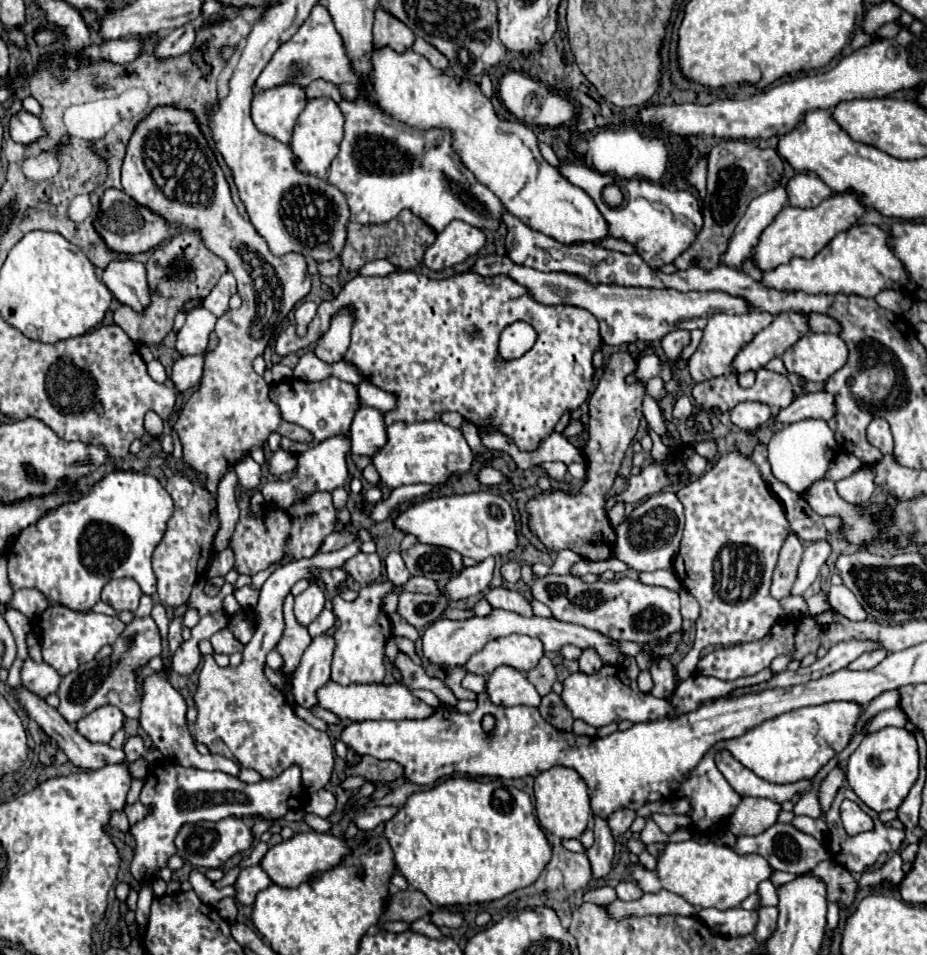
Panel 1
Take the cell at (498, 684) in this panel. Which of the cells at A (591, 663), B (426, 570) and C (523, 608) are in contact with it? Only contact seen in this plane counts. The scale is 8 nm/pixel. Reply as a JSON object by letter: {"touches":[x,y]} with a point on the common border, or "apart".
{"A":"apart","B":"apart","C":"apart"}

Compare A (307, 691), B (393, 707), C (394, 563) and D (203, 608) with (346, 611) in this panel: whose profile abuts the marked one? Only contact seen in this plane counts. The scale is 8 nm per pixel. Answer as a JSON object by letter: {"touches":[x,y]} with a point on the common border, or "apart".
{"A":{"touches":[332,657]},"B":{"touches":[355,682]},"C":{"touches":[393,583]},"D":"apart"}

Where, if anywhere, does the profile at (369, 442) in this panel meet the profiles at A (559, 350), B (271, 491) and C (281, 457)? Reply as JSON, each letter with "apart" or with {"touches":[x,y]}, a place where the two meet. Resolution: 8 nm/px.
{"A":{"touches":[383,419]},"B":{"touches":[349,444]},"C":"apart"}

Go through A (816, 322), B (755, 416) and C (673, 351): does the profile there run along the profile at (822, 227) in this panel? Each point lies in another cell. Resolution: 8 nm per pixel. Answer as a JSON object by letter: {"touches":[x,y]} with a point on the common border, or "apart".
{"A":"apart","B":"apart","C":"apart"}

